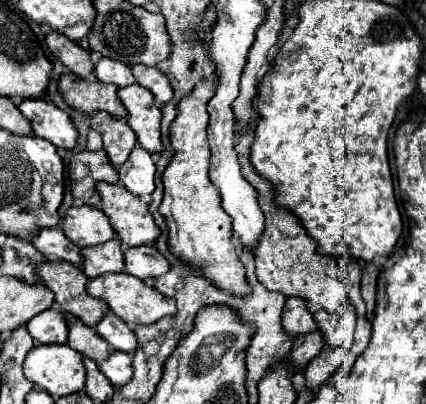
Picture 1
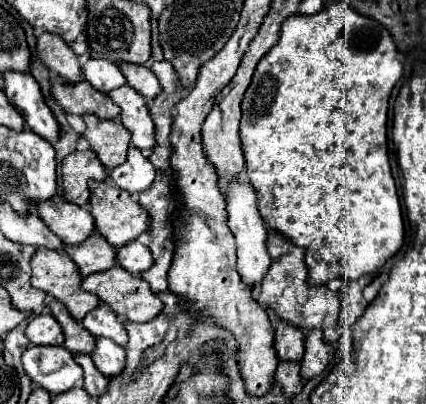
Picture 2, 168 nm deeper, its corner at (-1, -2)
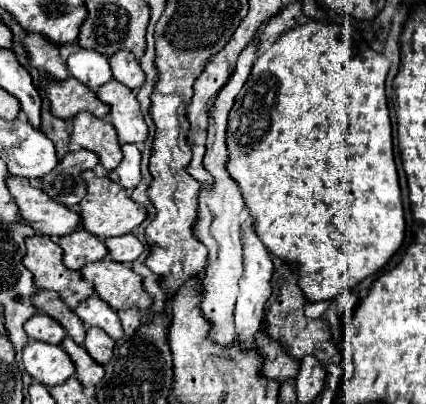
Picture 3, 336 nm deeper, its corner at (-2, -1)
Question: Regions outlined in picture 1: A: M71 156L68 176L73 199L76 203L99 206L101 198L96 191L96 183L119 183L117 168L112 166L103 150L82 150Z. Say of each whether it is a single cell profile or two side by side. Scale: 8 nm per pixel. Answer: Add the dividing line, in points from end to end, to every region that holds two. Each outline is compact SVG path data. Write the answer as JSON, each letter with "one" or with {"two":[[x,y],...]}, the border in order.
{"A":"one"}

